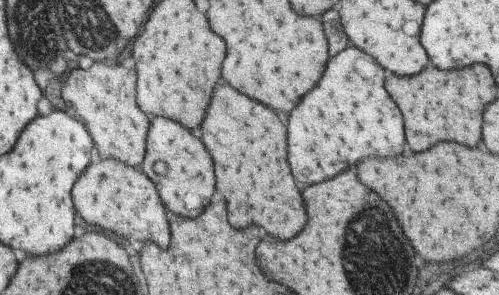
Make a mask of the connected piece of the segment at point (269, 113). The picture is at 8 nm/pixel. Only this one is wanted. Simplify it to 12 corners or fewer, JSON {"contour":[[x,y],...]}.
{"contour":[[216,87],[202,123],[234,229],[306,207],[272,109]]}

